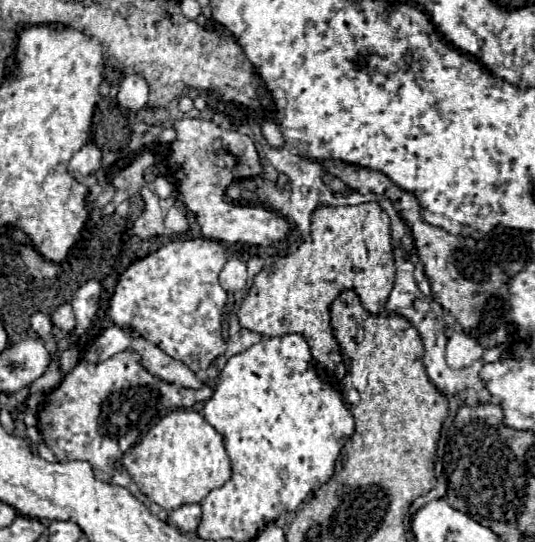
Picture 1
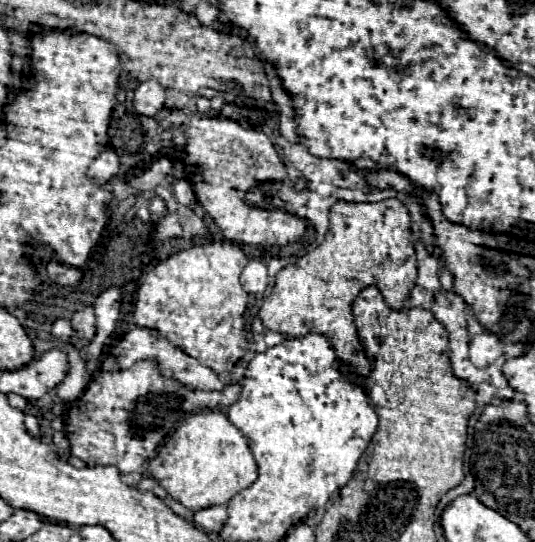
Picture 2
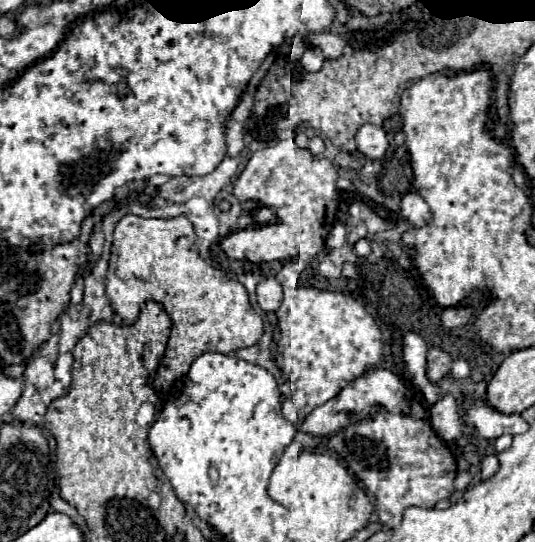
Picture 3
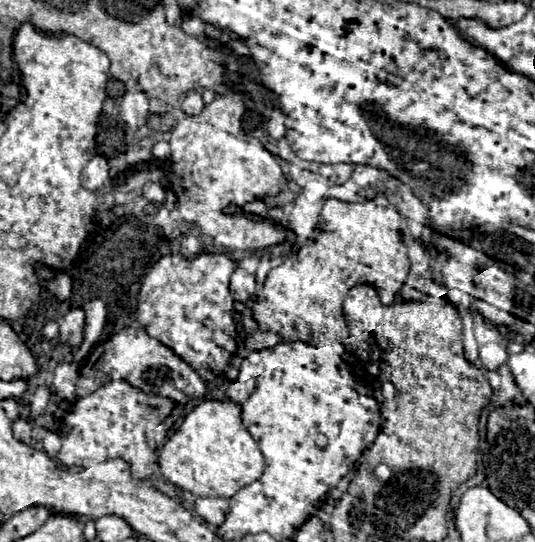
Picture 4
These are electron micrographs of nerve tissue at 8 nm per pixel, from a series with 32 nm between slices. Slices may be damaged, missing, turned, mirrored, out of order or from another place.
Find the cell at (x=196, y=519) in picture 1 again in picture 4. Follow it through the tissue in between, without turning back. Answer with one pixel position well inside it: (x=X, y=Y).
(x=214, y=510)

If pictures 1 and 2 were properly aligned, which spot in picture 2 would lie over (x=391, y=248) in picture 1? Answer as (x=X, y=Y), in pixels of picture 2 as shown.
(x=412, y=246)

